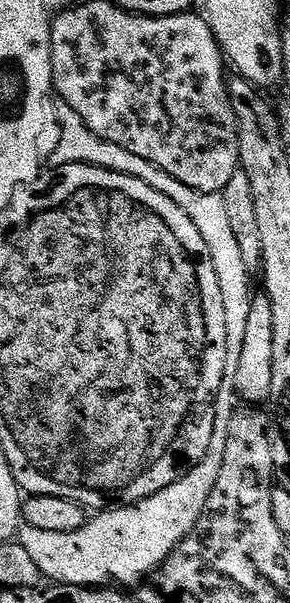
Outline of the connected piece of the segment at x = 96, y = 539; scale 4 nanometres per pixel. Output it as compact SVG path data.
M226 424L213 432L209 452L178 482L161 488L143 502L126 508L105 510L94 515L77 532L48 532L41 528L20 525L17 541L32 557L46 579L69 586L132 586L142 583L173 552L173 548L201 520L209 492L221 476L221 460L225 460L225 440L229 436Z

